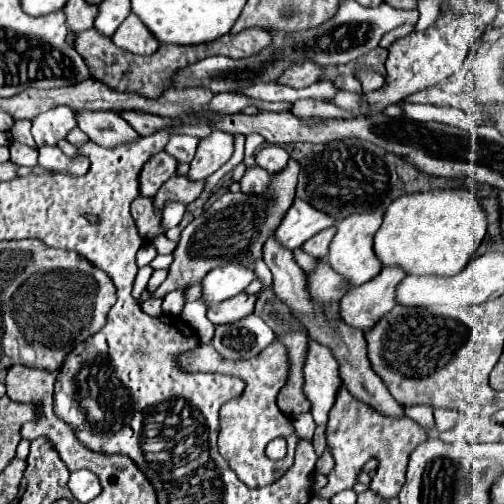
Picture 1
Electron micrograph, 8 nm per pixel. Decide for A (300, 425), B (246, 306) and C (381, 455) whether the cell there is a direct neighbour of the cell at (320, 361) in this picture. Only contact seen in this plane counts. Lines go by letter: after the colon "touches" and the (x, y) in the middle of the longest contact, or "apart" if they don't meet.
A: touches (313, 418)
B: apart
C: touches (333, 404)

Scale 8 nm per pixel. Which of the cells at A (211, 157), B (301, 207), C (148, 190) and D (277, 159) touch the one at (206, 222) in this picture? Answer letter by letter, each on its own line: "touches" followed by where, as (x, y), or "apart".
A: apart
B: touches (284, 215)
C: apart
D: touches (281, 168)

